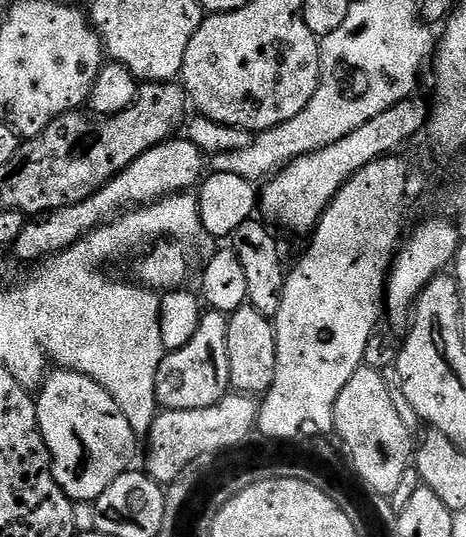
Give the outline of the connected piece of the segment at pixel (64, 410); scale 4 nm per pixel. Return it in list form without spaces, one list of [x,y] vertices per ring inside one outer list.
[[[75,371],[55,372],[47,374],[36,395],[40,433],[50,454],[50,472],[56,485],[75,504],[90,505],[133,464],[130,462],[140,439],[120,405],[99,383]]]

